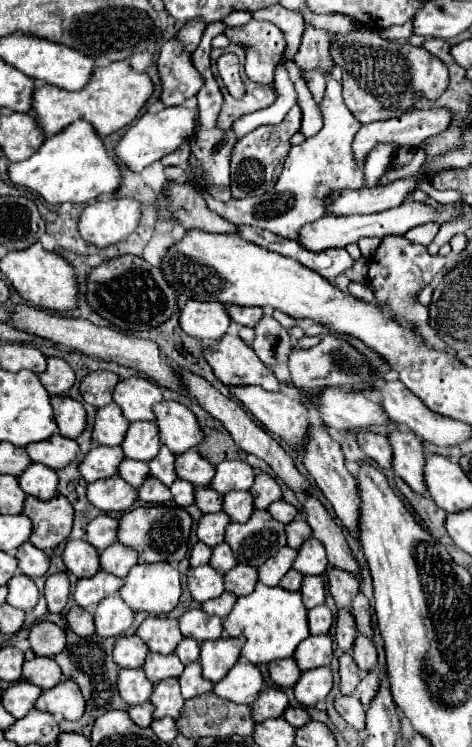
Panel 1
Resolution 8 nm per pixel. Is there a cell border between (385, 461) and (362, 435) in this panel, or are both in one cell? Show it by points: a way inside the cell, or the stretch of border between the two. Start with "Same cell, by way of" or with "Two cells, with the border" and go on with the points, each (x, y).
Same cell, by way of (373, 446)

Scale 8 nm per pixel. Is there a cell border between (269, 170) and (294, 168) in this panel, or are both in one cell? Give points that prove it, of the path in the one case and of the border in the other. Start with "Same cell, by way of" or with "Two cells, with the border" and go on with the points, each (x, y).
Two cells, with the border (232, 198), (241, 199), (263, 195), (269, 188), (272, 188), (282, 172), (282, 167), (292, 145)

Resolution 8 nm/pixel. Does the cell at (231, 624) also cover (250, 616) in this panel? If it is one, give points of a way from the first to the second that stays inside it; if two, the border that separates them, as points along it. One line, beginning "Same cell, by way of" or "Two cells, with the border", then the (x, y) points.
Same cell, by way of (240, 618)

